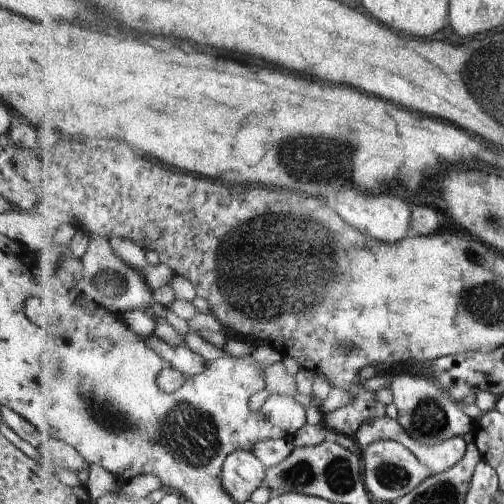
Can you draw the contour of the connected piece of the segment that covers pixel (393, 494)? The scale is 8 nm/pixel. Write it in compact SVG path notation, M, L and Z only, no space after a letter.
M382 440L370 444L363 453L363 477L369 494L374 501L395 501L417 488L431 471L421 464L418 456L413 454L401 441Z

